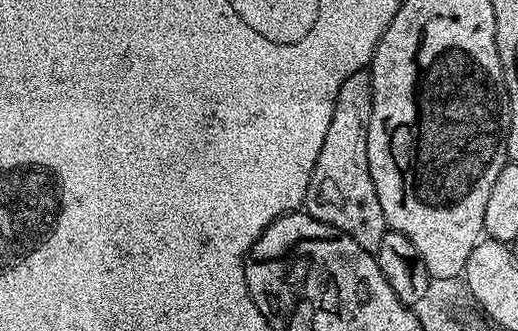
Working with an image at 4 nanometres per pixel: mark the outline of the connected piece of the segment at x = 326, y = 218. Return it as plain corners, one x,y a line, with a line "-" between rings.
369,69
357,70
344,80
344,84
340,84
340,92
332,108
332,124
328,124
324,148
320,148
320,156
314,165
304,210
316,220
352,236
360,248
377,252
388,227
368,168
368,124
371,116
370,72

